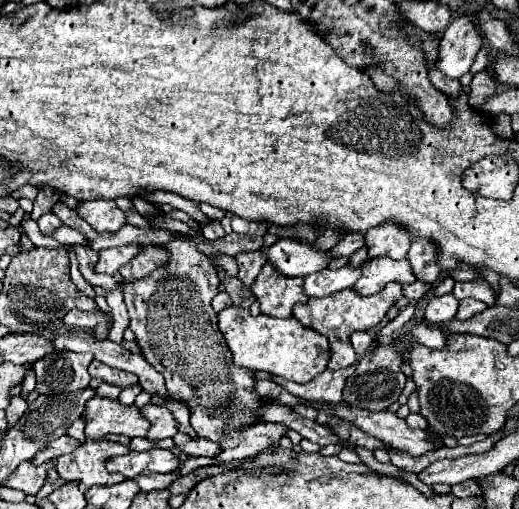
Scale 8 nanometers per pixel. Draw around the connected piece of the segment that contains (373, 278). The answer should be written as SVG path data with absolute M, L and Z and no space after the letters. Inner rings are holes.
M374 257L362 265L362 277L356 281L356 289L360 295L374 295L384 289L386 283L414 283L416 275L408 265L408 259L394 261L390 257Z

